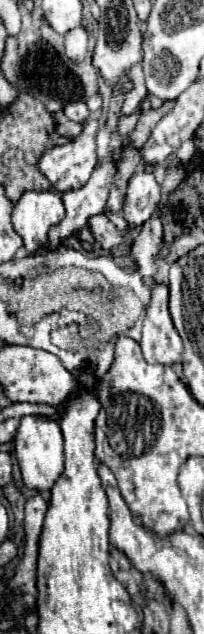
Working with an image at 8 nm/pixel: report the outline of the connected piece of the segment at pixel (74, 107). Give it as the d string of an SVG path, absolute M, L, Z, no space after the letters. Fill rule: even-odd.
M80 100L80 102L70 102L70 104L66 104L64 106L64 114L72 120L72 122L80 122L80 124L84 124L86 120L88 120L88 116L90 116L90 112L88 112L88 108L86 108L86 104Z

